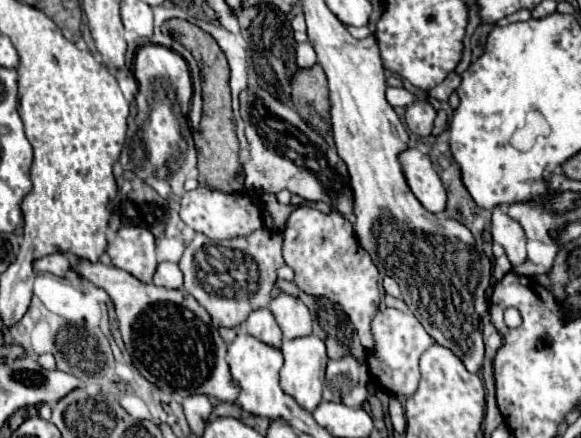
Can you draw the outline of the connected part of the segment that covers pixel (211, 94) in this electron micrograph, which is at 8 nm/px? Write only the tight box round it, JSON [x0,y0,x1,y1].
[164,20,244,192]

